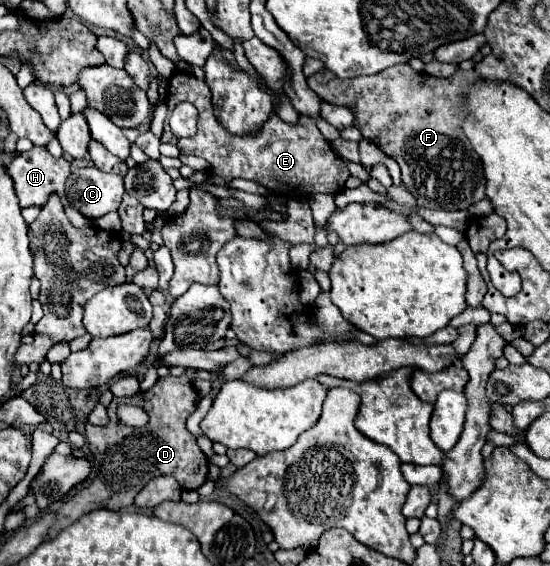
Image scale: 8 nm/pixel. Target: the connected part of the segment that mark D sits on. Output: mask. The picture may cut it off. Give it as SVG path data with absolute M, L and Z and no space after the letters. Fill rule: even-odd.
M167 375L167 377L159 377L159 381L145 393L137 393L133 397L125 397L125 399L113 399L111 405L107 407L107 413L109 413L109 425L107 427L95 427L95 425L89 425L85 427L85 437L87 437L87 443L89 443L89 451L93 455L93 467L95 467L95 475L101 475L101 477L95 477L93 483L89 487L83 487L71 501L67 501L59 511L57 511L57 519L55 523L51 525L49 529L49 539L53 539L59 531L63 531L65 527L69 527L71 523L75 523L81 515L89 513L91 509L111 509L111 511L119 511L119 509L125 509L125 507L131 507L133 505L133 499L135 495L153 479L153 477L159 477L159 475L171 475L179 481L181 489L197 489L201 487L205 481L207 481L207 473L209 473L209 459L203 455L203 451L199 449L195 437L187 431L185 427L185 421L187 417L197 409L197 391L193 389L193 385L187 381L185 375L181 377L175 377L175 375ZM125 403L125 405L137 405L141 409L147 411L149 415L149 423L141 429L137 427L127 427L119 421L117 417L117 407Z

